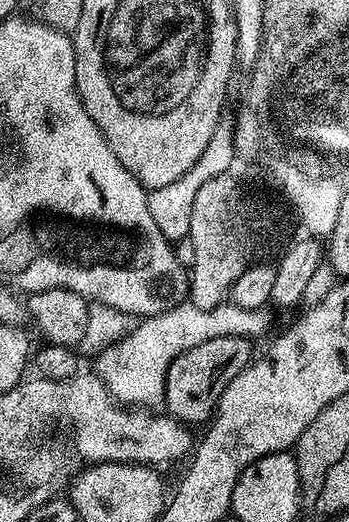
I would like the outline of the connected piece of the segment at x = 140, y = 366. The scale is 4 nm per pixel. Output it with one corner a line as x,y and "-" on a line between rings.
189,300
184,301
163,313
144,317
140,321
142,323
136,323
116,346
105,348
100,354
94,355
93,373
105,383
112,399
120,404
162,407
165,376
174,358
217,336
241,336
258,340
273,322
270,310
267,306
261,309
237,308
230,302
224,302
213,310
200,310

